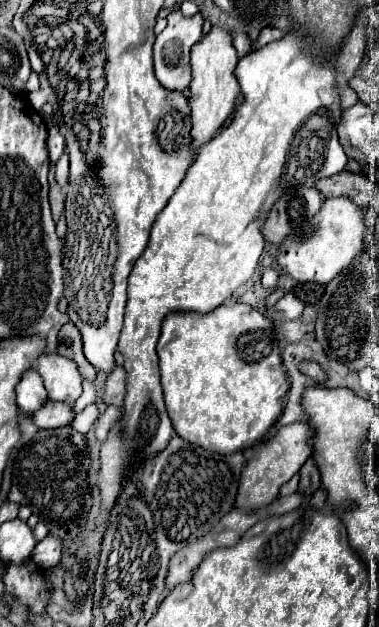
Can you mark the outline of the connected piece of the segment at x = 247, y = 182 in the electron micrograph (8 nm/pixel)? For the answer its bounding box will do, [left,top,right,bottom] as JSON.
[70,26,348,598]

